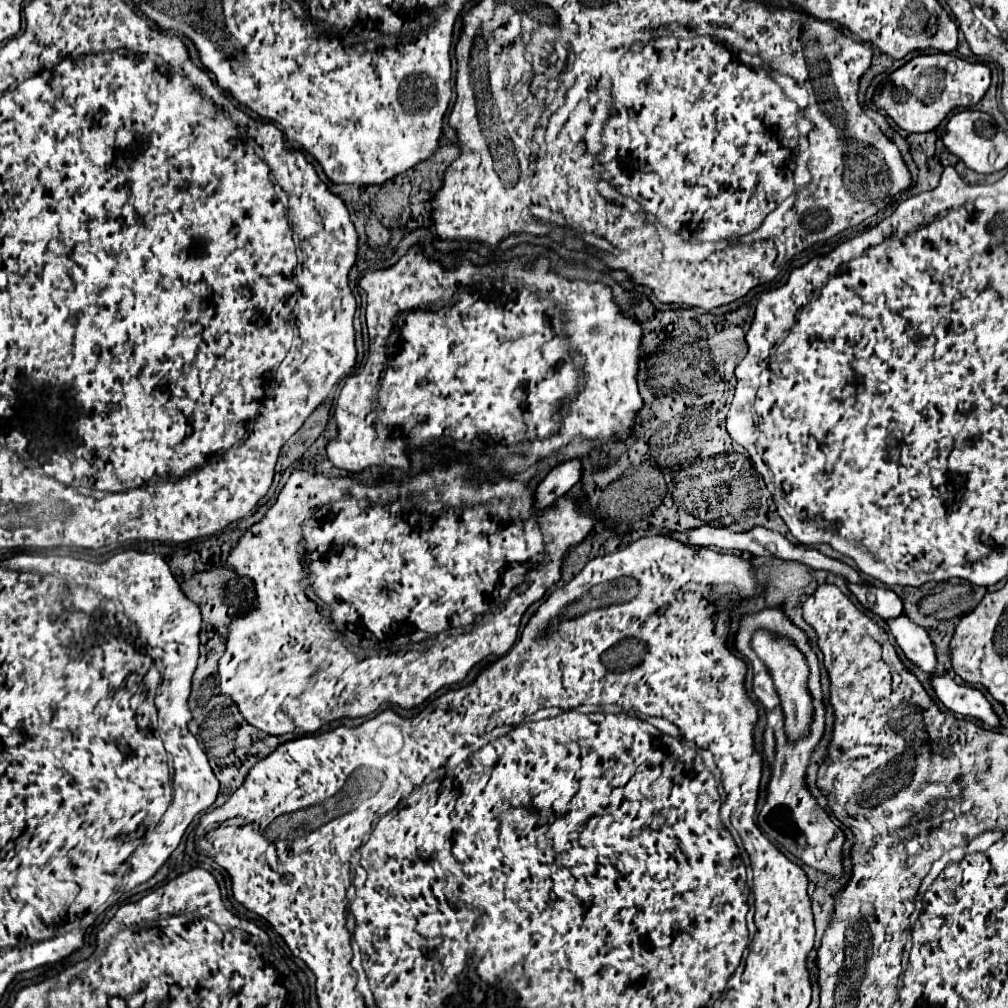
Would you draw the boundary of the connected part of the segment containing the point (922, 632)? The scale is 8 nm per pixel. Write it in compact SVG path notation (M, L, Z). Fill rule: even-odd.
M906 615L890 619L888 627L894 633L900 649L912 663L916 663L926 673L936 671L936 647L924 627L912 623Z

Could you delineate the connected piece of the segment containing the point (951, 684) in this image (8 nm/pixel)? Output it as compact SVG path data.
M946 675L932 677L932 687L938 699L954 713L960 713L964 717L980 719L982 723L990 727L1000 727L1000 719L994 713L990 701L980 689L974 689L970 685L958 685Z

